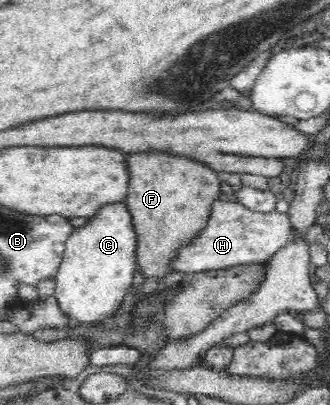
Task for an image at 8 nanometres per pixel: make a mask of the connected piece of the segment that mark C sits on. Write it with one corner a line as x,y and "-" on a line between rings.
122,201
102,206
86,225
75,228
66,240
62,263
55,277
54,296
63,314
76,319
79,323
96,323
114,317
114,313
122,305
124,295
132,288
134,273
137,270
135,258
137,247
132,216
126,203

